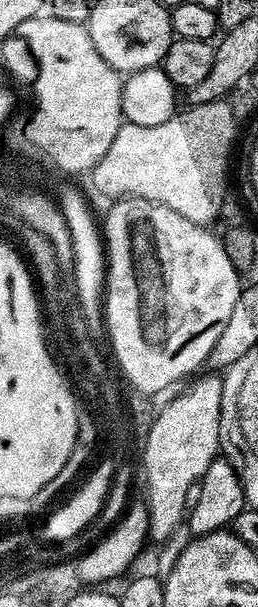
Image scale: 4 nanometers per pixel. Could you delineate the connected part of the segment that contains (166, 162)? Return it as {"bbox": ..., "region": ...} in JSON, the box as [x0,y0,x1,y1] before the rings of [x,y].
{"bbox":[90,102,238,225],"region":[[[228,102],[197,104],[177,111],[162,125],[138,126],[121,123],[110,150],[90,172],[92,184],[104,196],[127,198],[137,196],[155,204],[166,206],[182,218],[190,218],[195,224],[211,225],[211,220],[221,215],[228,188],[228,155],[232,152],[232,139],[236,136],[238,120]]]}

